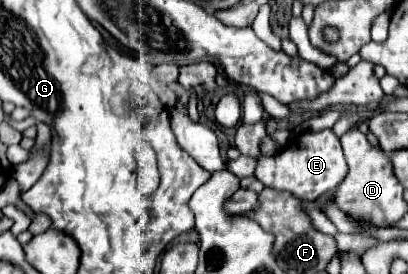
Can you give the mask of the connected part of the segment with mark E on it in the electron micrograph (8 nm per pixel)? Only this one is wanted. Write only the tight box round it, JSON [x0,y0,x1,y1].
[254,128,348,202]

